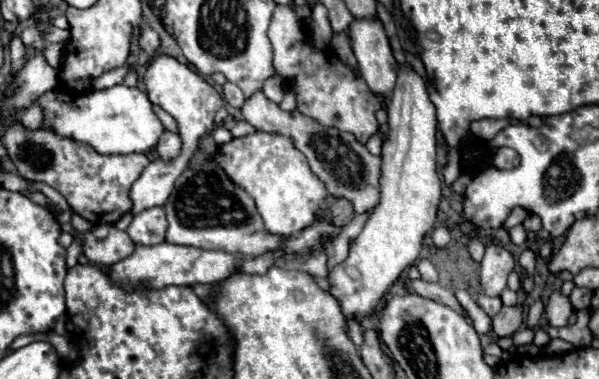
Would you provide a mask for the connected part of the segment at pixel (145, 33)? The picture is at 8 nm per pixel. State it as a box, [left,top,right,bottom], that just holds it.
[140,28,160,56]

